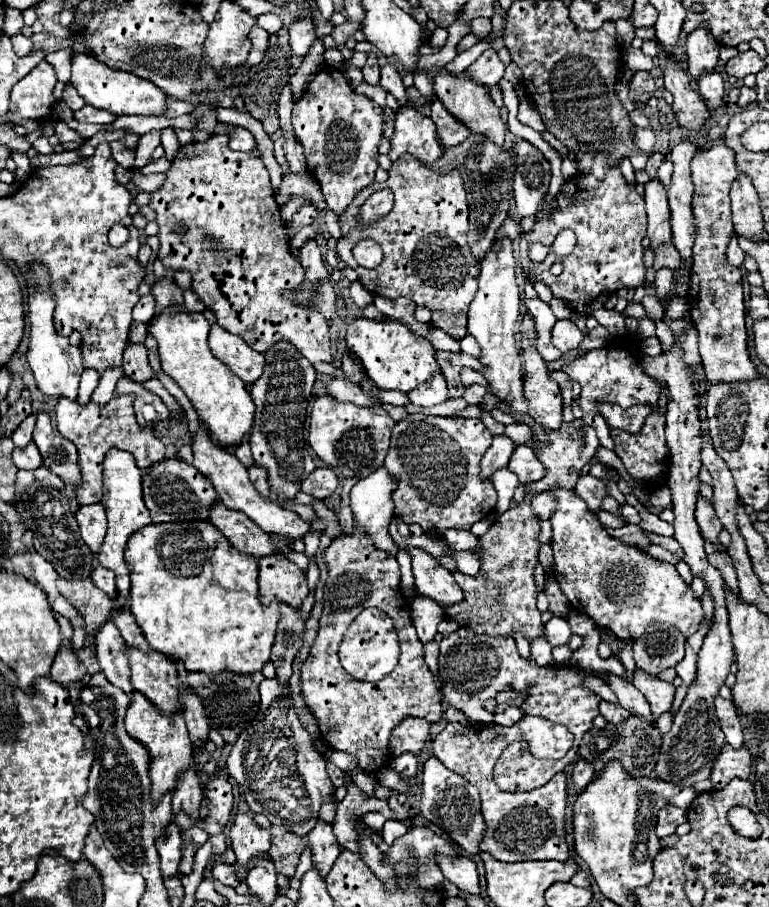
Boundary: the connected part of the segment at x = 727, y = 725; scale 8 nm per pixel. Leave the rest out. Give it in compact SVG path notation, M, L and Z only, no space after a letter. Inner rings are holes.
M720 696L714 698L714 706L716 706L716 716L720 722L722 732L726 734L726 742L732 748L742 748L742 726L740 726L740 718L736 712L736 706L732 704L732 700L724 700Z

